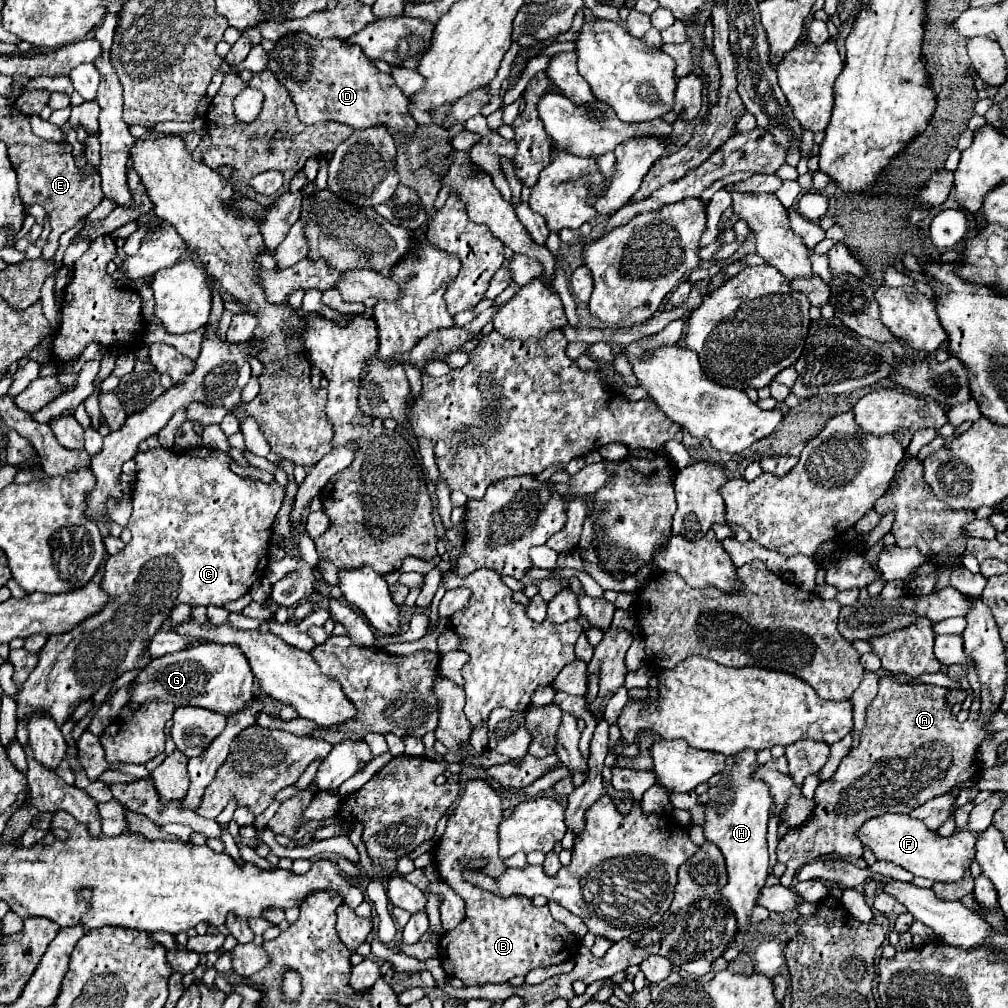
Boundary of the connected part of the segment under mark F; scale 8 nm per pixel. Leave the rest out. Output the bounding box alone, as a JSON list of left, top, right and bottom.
[859,813,975,883]

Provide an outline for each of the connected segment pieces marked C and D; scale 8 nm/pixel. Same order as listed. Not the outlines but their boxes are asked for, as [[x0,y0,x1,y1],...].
[[17,447,285,727],[267,31,417,133]]

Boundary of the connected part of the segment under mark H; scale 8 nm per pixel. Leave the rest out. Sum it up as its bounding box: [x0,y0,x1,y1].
[703,751,771,931]

